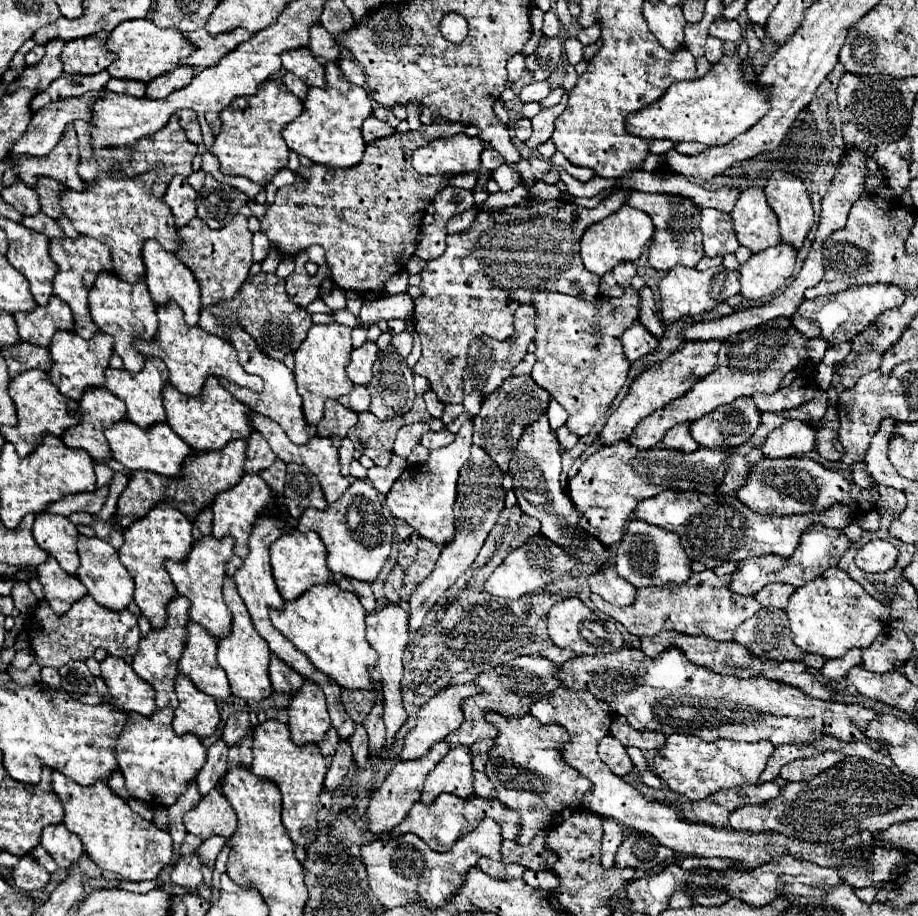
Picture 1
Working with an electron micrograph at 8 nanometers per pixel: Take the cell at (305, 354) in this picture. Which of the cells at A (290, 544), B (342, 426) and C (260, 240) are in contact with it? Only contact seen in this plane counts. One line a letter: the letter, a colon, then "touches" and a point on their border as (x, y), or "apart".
A: apart
B: touches (323, 408)
C: apart

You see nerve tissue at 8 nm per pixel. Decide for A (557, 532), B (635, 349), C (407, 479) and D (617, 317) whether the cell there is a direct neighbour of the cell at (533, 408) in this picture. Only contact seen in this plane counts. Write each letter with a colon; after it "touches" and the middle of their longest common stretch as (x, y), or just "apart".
A: touches (522, 435)
B: apart
C: touches (473, 431)
D: touches (541, 386)

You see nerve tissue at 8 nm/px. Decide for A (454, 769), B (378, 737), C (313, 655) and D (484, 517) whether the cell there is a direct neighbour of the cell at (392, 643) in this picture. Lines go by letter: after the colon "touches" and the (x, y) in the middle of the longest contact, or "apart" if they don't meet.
A: apart
B: touches (383, 722)
C: touches (368, 641)
D: touches (408, 618)

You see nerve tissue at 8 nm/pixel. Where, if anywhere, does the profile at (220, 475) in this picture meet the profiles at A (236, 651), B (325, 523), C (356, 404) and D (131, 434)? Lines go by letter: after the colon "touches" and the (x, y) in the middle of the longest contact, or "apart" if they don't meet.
A: apart
B: apart
C: apart
D: touches (163, 474)

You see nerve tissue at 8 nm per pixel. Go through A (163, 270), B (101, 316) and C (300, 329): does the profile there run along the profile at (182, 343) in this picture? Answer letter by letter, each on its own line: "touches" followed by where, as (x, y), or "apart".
A: touches (182, 312)
B: touches (145, 340)
C: touches (212, 334)

